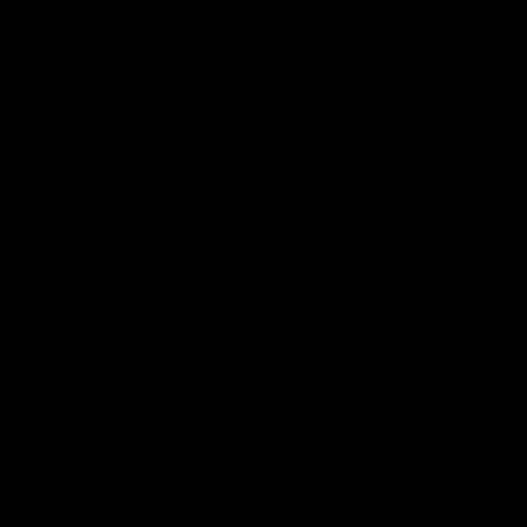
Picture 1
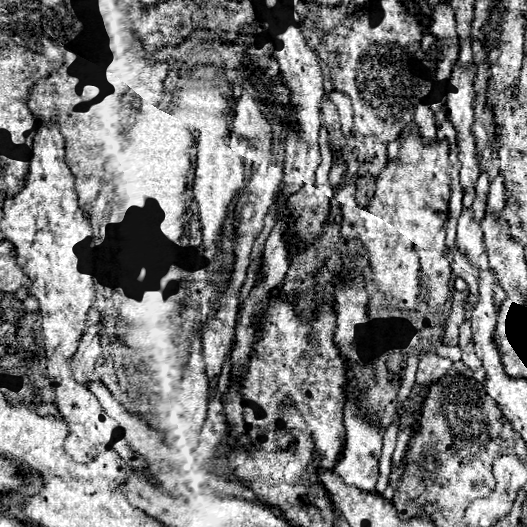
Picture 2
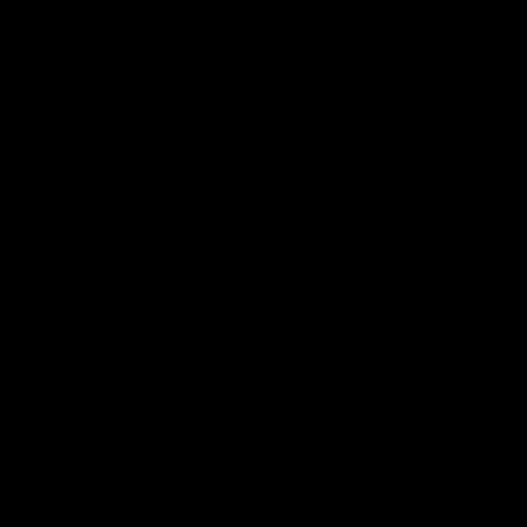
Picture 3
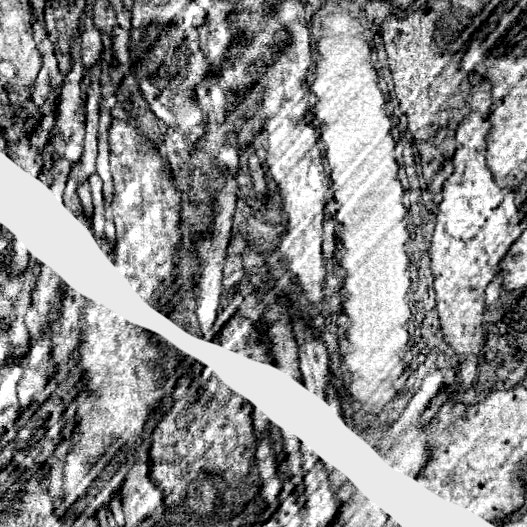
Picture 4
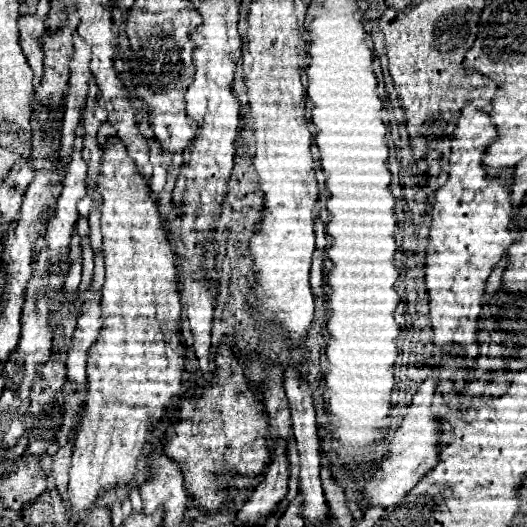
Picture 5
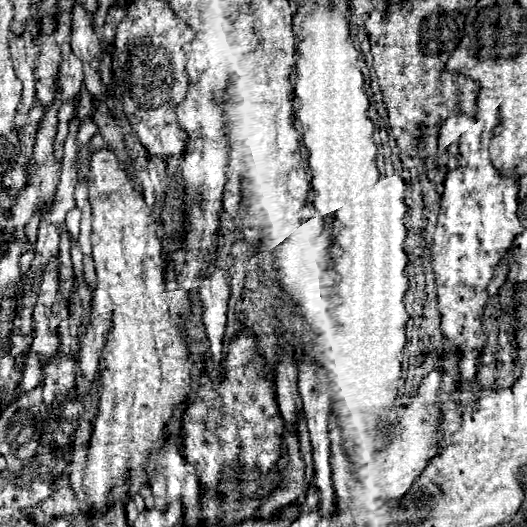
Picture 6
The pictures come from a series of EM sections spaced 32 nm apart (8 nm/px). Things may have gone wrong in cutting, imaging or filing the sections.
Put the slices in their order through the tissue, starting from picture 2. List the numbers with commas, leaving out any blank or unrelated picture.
2, 4, 6, 5

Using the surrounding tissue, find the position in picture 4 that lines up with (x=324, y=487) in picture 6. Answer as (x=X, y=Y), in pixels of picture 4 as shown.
(x=299, y=502)

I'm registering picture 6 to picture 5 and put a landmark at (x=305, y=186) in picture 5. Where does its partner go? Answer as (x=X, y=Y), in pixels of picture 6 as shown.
(x=291, y=185)

